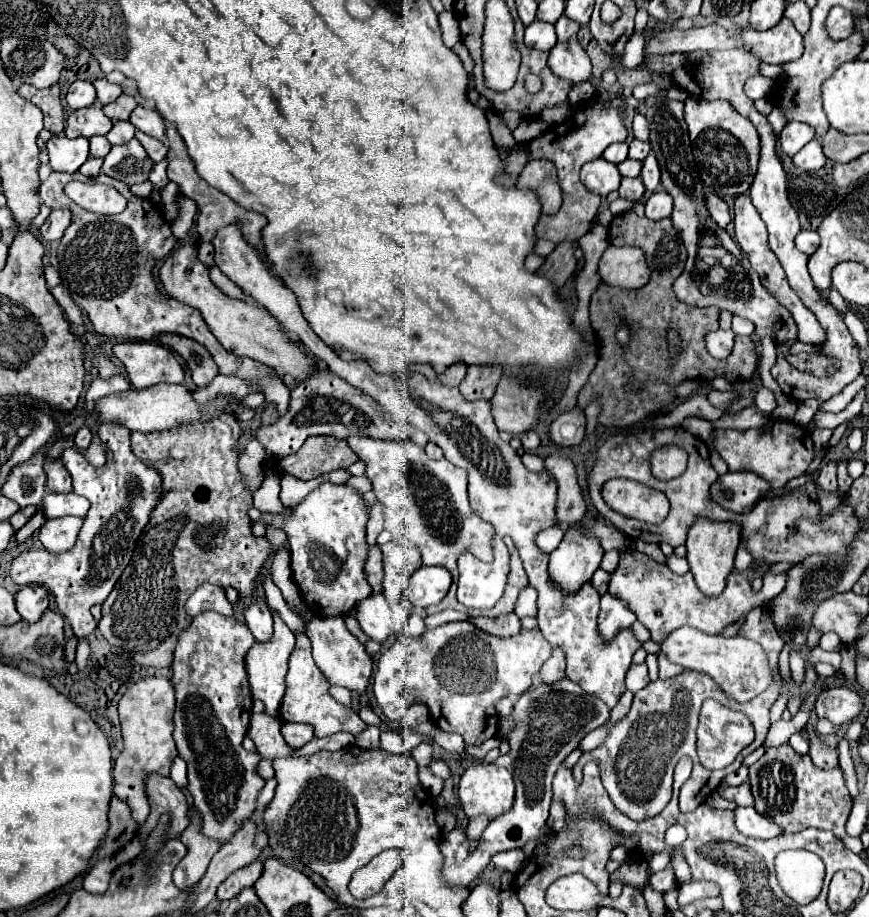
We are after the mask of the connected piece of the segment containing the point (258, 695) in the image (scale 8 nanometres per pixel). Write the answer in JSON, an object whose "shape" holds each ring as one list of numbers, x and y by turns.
{"shape":[[273,613,275,619,275,637,269,643,255,643,245,659,245,667,247,667,247,675,249,675,249,685,251,685,251,693,253,699,263,701,267,715,275,717,275,705,281,703,283,697,283,679,287,673,287,661,291,655,291,649,295,649,295,635,289,631,289,627,281,621,279,613]]}

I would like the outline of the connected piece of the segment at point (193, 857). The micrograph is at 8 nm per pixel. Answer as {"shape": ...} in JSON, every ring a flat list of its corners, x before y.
{"shape":[[191,807,191,827,187,827,187,831,183,831,183,835,179,837,187,847,187,855,173,871,173,881,179,889,189,889,191,885,195,885,205,875,211,857,221,847,221,843,215,843,215,839,207,839,201,833,201,823,203,821,199,811]]}

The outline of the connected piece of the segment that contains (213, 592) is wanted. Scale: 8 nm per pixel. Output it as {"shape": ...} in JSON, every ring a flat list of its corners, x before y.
{"shape":[[203,583,189,599,185,605,185,611,189,617,199,615,201,611,213,609,221,615,233,615,233,605,227,601,225,597,225,589,211,585,211,583]]}

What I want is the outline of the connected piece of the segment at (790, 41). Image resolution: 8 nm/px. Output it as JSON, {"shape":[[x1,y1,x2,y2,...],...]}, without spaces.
{"shape":[[785,17,773,29,767,31,745,29,741,39,745,47,751,49,755,55,759,55,761,61,765,63,785,65,803,55,801,33]]}

